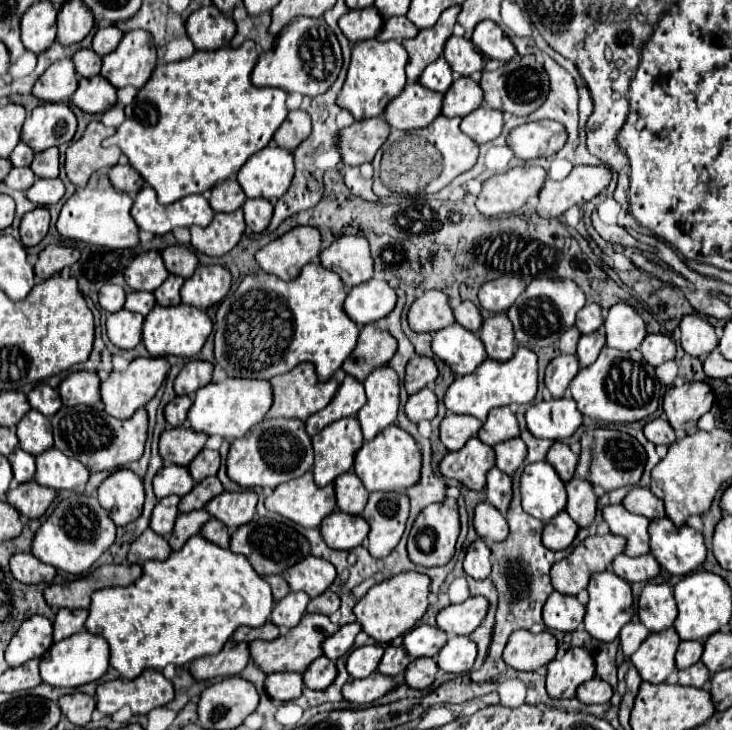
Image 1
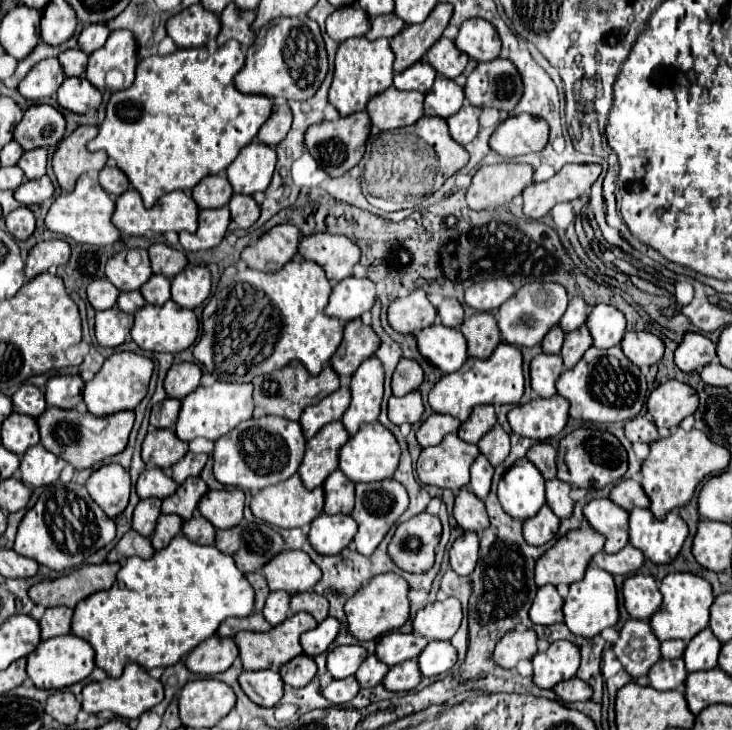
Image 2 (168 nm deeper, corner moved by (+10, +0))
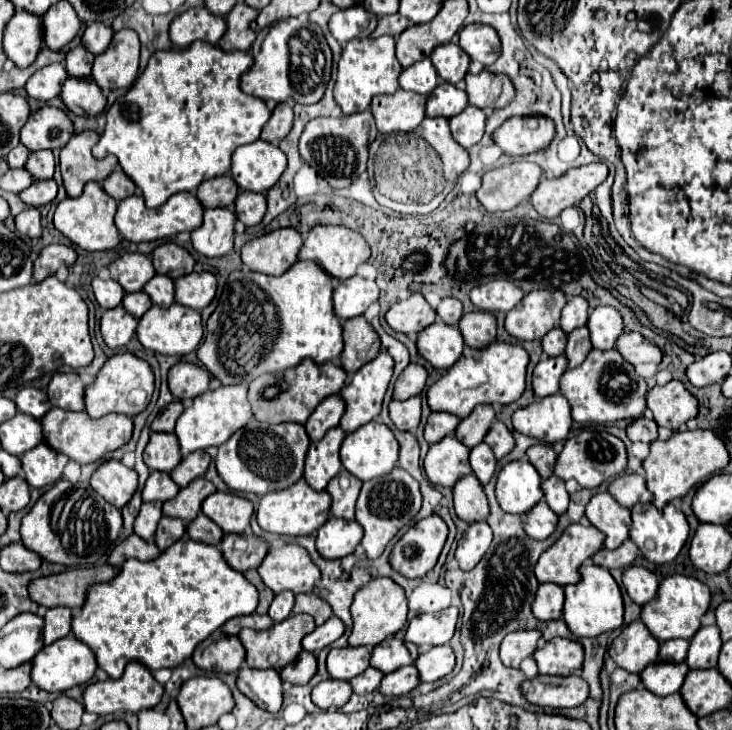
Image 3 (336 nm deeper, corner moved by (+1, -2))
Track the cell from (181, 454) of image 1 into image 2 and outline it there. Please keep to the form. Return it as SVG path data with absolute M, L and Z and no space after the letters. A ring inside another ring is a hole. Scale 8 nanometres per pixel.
M152 429L142 443L142 459L160 469L170 469L188 453L188 443L180 441L172 429Z

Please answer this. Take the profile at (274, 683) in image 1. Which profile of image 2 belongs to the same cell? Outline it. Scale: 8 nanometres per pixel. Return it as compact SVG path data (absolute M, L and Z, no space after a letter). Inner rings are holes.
M244 671L238 681L244 693L262 707L274 707L284 695L284 681L276 671Z

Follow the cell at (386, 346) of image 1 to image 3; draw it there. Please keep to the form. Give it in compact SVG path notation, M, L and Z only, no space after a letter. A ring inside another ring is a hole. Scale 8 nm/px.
M353 317L343 323L343 351L341 367L353 375L359 367L377 357L381 341L365 317Z

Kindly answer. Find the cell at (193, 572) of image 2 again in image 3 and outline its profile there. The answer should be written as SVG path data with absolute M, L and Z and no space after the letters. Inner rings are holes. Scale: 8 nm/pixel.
M179 539L157 559L129 559L121 565L121 571L109 583L91 585L87 589L87 597L79 615L71 619L71 633L75 635L75 639L89 645L89 649L97 657L97 665L109 677L119 679L129 661L139 661L151 671L161 667L173 669L181 665L183 659L191 657L195 647L205 641L213 631L217 631L225 621L253 613L257 607L257 599L257 589L247 579L243 579L241 573L227 565L219 547L197 543L193 539Z

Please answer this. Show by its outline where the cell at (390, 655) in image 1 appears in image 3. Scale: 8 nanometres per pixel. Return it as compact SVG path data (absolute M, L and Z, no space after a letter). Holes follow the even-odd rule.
M369 667L369 669L363 671L361 675L353 677L353 679L349 681L349 685L351 685L351 689L353 689L355 695L367 695L367 693L371 693L371 691L375 691L375 689L379 687L381 677L383 677L383 673L381 673L379 669Z

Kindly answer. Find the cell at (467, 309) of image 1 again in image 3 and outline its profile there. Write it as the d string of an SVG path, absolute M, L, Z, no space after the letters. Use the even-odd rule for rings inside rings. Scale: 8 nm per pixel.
M445 297L445 299L441 299L441 303L435 311L437 311L439 319L445 321L447 325L457 325L463 315L463 305L461 305L461 301L457 301L453 297Z

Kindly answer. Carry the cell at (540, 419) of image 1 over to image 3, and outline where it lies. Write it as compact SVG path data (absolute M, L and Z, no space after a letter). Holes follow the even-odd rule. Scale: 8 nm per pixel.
M561 393L535 399L531 405L513 413L513 427L545 443L563 441L571 429L571 407Z

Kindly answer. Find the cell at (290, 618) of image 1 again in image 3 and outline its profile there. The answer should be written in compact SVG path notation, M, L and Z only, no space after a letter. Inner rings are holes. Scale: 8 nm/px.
M281 591L275 595L271 607L269 607L269 617L277 623L277 621L283 621L291 615L291 609L293 609L293 603L295 603L295 595L291 591Z

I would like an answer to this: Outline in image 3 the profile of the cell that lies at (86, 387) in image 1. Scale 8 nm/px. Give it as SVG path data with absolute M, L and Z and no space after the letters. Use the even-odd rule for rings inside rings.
M55 373L47 395L49 395L49 403L53 407L61 407L65 411L83 411L83 391L85 385L79 379L79 375L75 373Z

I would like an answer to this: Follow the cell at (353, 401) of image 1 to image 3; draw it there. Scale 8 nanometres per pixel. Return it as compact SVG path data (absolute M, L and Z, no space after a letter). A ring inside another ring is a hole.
M331 395L331 397L323 399L305 423L309 439L319 441L329 429L339 425L339 419L343 413L345 413L345 403L343 403L341 395Z

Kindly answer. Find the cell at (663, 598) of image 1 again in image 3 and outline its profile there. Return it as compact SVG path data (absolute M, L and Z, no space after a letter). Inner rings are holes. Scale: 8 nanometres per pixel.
M631 565L623 571L623 587L627 591L627 595L637 603L637 605L645 605L649 603L655 595L657 595L657 587L659 587L659 581L657 577L645 569L645 567L637 567L637 565Z

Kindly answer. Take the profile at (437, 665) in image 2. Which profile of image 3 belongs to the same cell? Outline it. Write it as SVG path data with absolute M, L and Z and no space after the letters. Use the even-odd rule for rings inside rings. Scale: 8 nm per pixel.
M449 645L441 647L431 647L429 651L421 653L415 659L415 667L419 671L419 681L423 683L433 683L443 679L447 673L453 671L455 667L455 655Z

